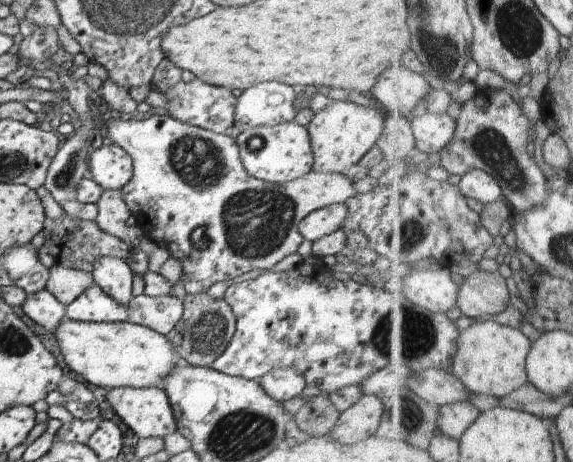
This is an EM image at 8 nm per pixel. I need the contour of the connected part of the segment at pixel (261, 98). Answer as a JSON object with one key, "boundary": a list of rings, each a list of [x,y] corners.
{"boundary":[[[264,82],[257,86],[249,87],[237,98],[234,114],[234,126],[241,130],[258,126],[275,126],[287,121],[292,121],[296,112],[293,102],[296,99],[298,88],[280,82]]]}

